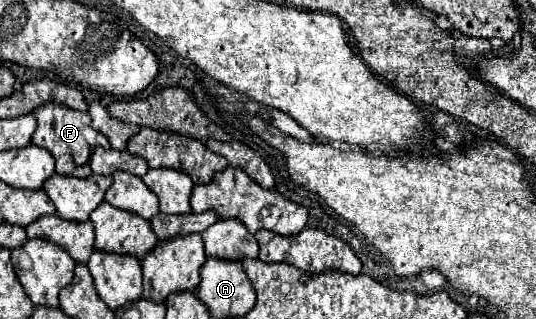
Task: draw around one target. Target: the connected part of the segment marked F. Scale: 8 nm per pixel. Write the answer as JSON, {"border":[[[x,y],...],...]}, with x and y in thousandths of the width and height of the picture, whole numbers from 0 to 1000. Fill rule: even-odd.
{"border":[[[84,320],[62,345],[62,364],[69,370],[69,408],[62,420],[62,451],[88,464],[99,483],[99,495],[106,508],[103,533],[110,545],[162,558],[170,545],[170,527],[166,527],[170,470],[177,458],[203,464],[200,426],[188,420],[185,408],[170,401],[170,370],[162,351],[147,351],[147,345],[136,345],[121,326],[106,326],[106,320]]]}

